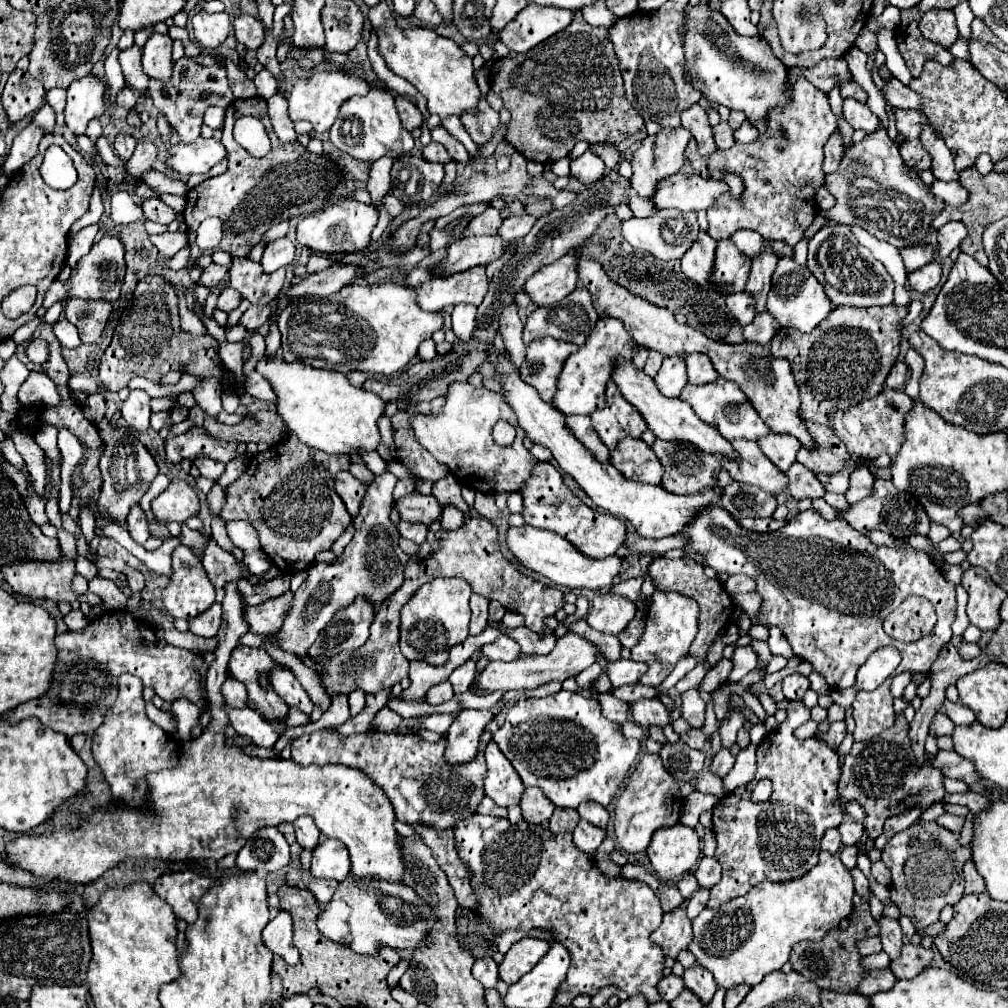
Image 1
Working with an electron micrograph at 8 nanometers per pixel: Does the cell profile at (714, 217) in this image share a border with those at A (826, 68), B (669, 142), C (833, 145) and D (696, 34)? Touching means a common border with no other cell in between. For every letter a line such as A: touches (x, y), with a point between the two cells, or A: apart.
A: touches (811, 83)
B: apart
C: touches (823, 152)
D: touches (779, 107)

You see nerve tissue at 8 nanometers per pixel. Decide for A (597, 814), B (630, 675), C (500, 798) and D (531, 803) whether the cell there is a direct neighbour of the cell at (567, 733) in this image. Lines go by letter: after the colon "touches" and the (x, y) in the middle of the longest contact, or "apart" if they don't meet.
A: touches (590, 801)
B: apart
C: touches (509, 761)
D: touches (543, 794)

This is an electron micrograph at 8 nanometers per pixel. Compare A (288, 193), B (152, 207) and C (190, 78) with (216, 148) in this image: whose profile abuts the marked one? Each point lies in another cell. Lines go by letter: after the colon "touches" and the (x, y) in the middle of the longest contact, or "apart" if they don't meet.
A: touches (224, 148)
B: apart
C: touches (192, 141)

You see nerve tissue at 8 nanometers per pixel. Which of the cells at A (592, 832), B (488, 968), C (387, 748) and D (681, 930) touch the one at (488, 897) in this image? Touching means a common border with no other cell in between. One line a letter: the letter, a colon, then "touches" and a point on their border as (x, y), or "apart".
A: touches (578, 847)
B: apart
C: touches (463, 818)
D: touches (654, 941)

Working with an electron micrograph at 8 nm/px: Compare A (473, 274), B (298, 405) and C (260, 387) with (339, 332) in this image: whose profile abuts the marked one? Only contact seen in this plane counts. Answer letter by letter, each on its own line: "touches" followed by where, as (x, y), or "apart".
A: touches (420, 307)
B: touches (311, 365)
C: apart

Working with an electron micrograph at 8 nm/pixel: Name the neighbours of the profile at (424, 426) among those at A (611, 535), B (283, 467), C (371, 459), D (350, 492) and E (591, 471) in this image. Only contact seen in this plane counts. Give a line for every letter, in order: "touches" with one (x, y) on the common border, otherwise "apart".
A: touches (528, 477)
B: apart
C: apart
D: apart
E: touches (513, 414)

